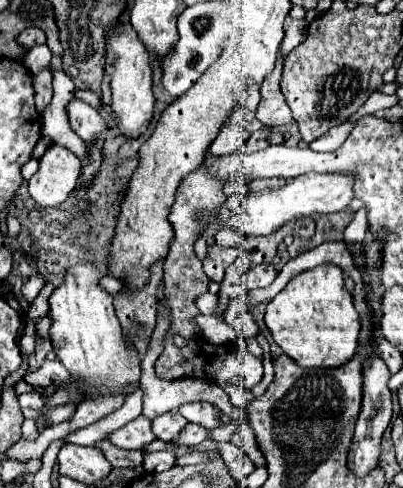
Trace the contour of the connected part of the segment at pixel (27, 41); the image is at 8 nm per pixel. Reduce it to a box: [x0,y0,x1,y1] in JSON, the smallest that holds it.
[17,27,45,47]

